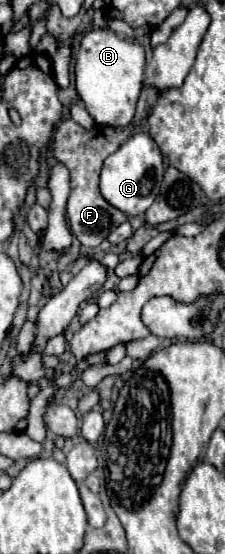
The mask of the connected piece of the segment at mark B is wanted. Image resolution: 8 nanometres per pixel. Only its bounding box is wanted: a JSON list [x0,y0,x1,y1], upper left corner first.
[75,29,145,127]

